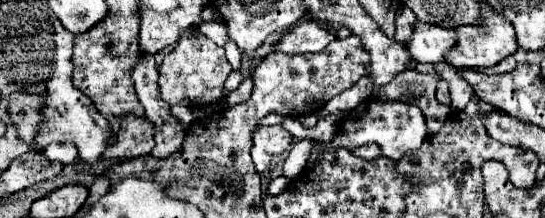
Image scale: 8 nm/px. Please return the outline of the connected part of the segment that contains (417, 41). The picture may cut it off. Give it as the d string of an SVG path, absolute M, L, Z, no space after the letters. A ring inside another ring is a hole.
M414 21L414 33L406 43L412 59L418 63L438 63L444 61L444 51L454 47L456 31L444 29L432 23Z

